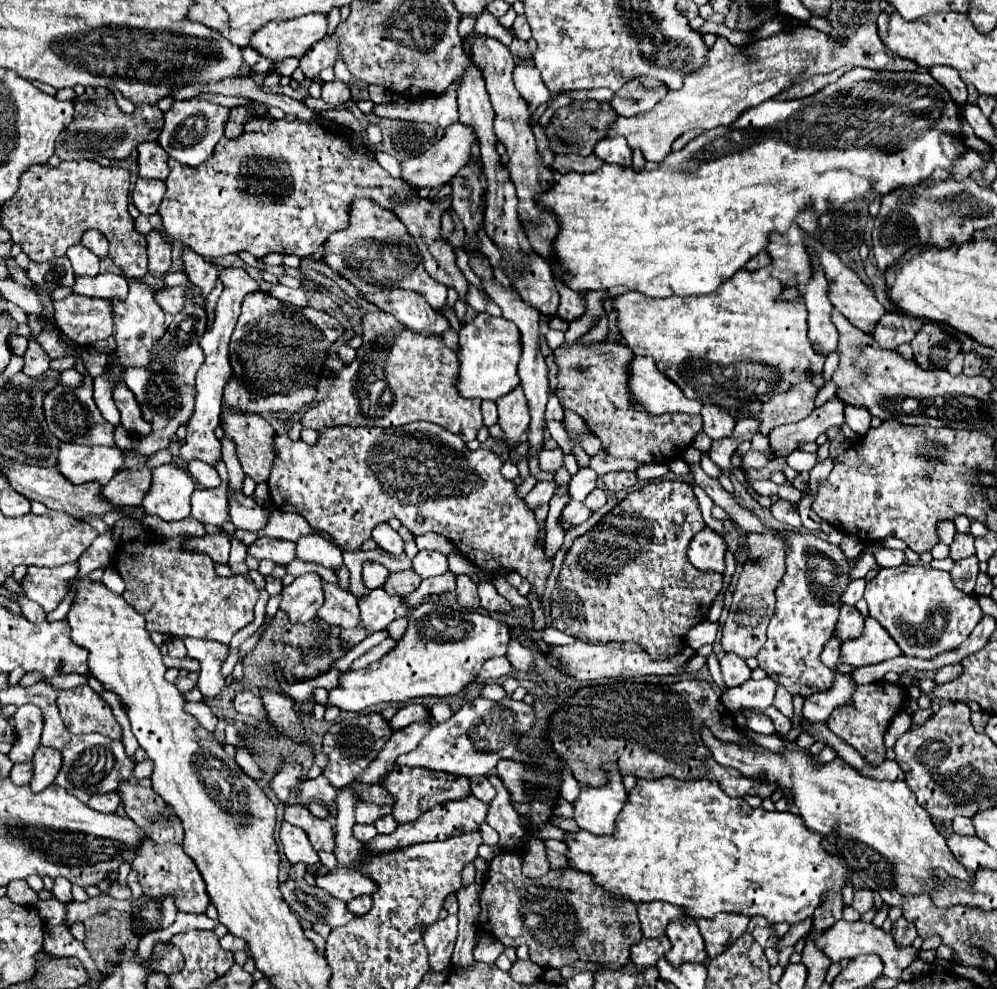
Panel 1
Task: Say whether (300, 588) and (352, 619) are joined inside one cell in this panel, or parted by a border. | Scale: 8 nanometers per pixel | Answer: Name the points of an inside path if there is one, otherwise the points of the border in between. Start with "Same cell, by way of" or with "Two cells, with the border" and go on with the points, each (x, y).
Two cells, with the border (317, 617), (318, 610), (320, 610), (321, 607), (323, 607), (325, 602), (325, 582)

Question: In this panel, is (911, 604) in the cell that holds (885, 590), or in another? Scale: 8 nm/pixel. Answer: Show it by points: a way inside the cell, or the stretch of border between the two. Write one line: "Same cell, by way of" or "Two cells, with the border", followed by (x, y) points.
Same cell, by way of (898, 598)

